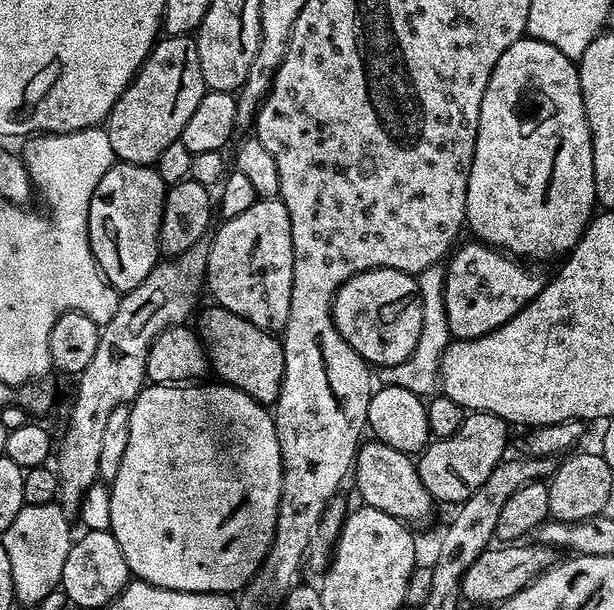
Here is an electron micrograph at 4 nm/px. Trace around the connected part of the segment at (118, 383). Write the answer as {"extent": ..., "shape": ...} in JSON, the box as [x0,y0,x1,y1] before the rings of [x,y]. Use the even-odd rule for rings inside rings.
{"extent":[54,239,209,513],"shape":[[[202,239],[179,258],[157,263],[142,283],[121,295],[114,318],[102,325],[94,359],[86,370],[78,373],[77,380],[80,381],[76,384],[76,398],[72,402],[68,437],[61,444],[59,441],[54,452],[54,467],[60,487],[58,503],[66,513],[79,513],[80,503],[100,480],[98,458],[102,458],[102,442],[106,438],[110,414],[131,405],[146,387],[146,358],[150,354],[150,346],[167,328],[183,325],[187,321],[184,319],[191,314],[200,296],[200,288],[202,292],[206,284],[208,246],[209,241]]]}

